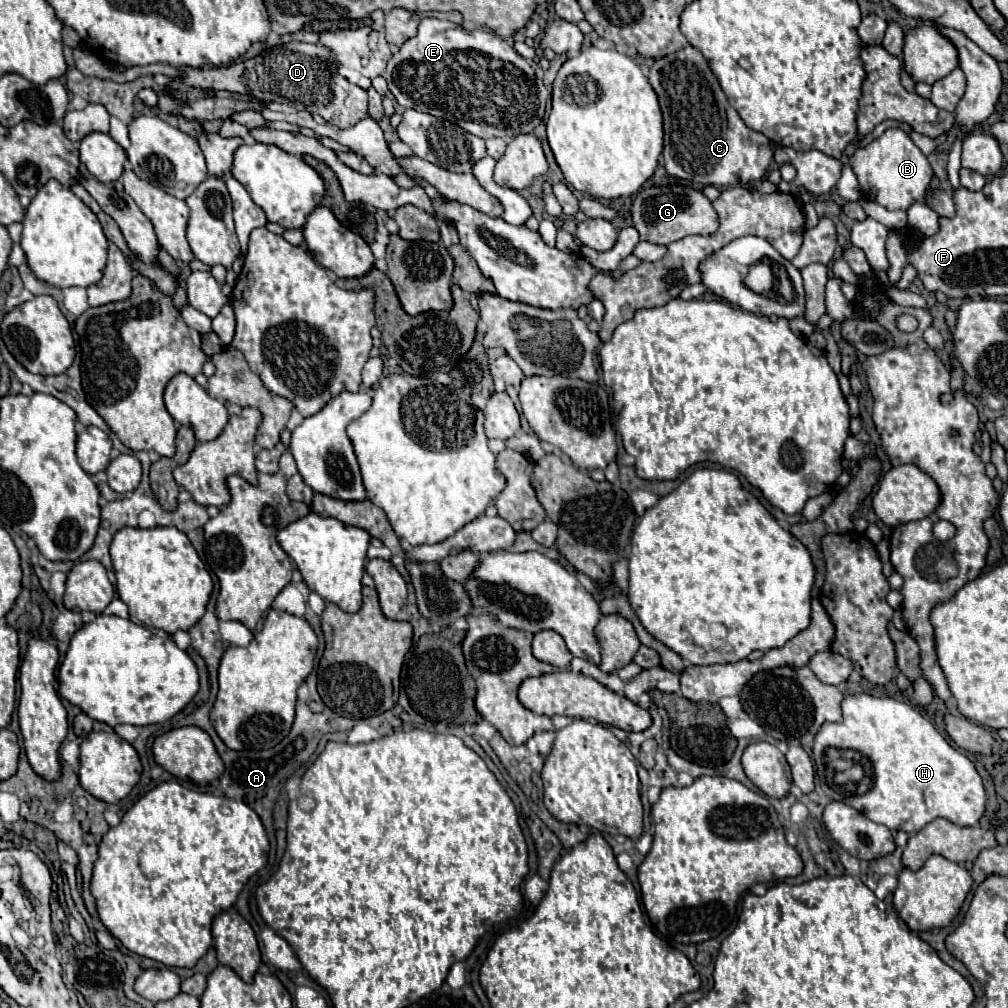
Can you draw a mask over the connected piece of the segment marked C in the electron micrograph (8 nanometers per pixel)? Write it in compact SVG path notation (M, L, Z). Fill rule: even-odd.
M688 46L684 50L658 58L650 68L648 80L658 94L664 114L664 166L668 174L700 186L744 186L748 182L760 180L766 174L766 168L770 166L774 156L774 142L768 140L762 132L750 130L742 122L738 112L728 104L702 52Z

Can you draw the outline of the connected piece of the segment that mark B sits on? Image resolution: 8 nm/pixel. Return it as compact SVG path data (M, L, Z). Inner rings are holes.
M898 128L886 130L880 138L872 140L862 150L856 150L856 154L850 158L850 168L860 182L864 198L884 206L886 210L906 212L914 202L924 204L924 198L932 188L934 172L928 158L918 150L910 136Z

